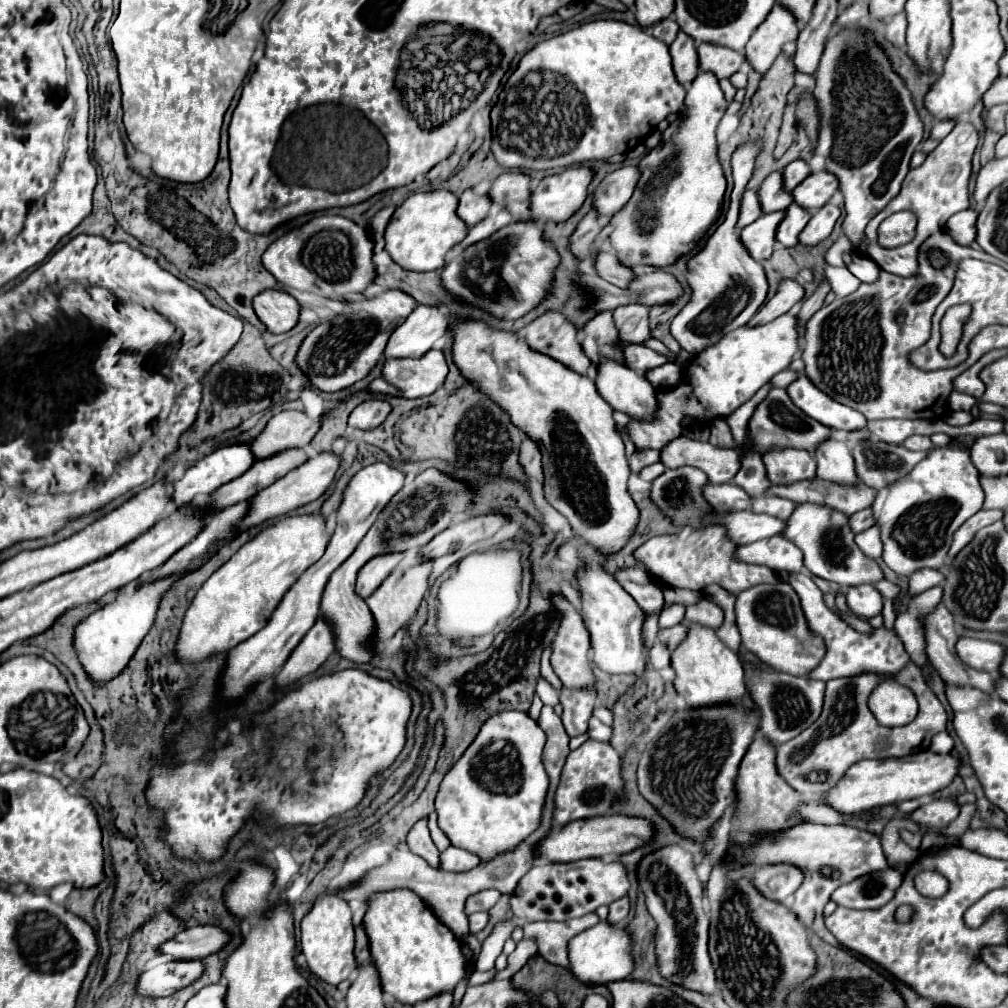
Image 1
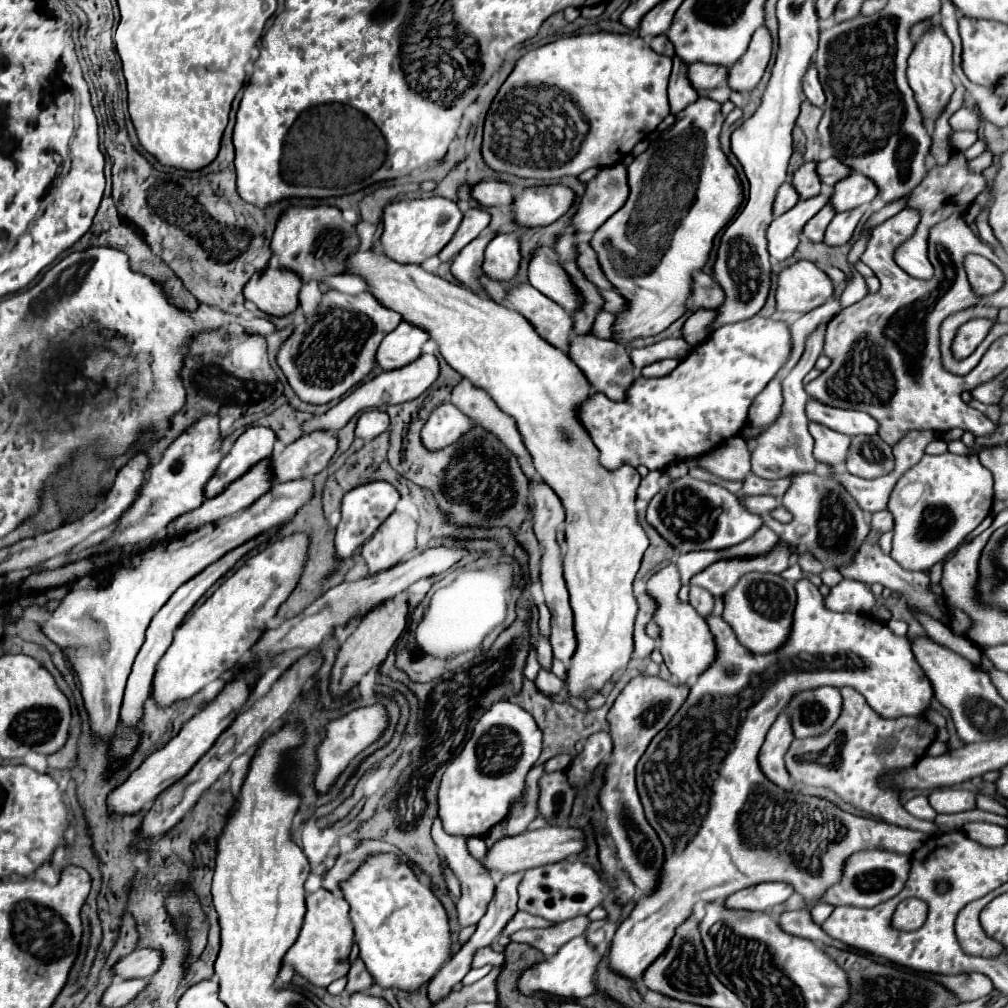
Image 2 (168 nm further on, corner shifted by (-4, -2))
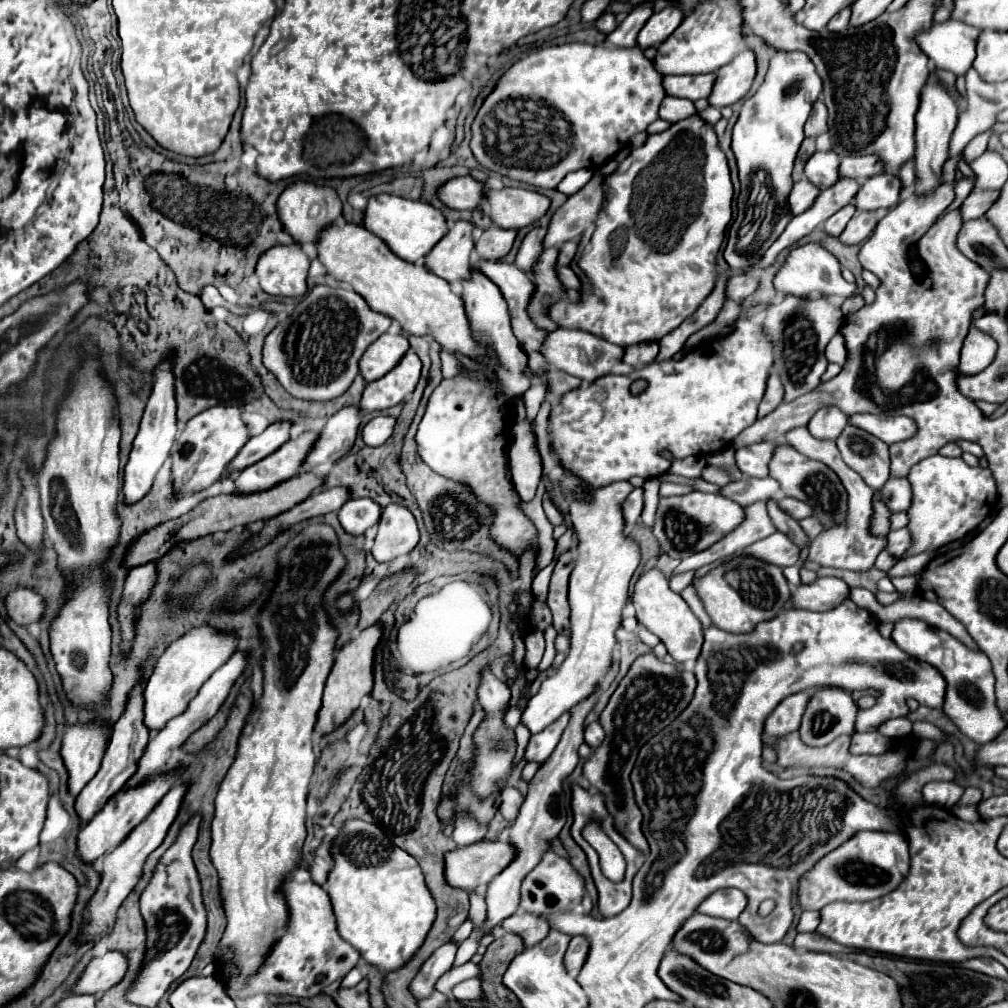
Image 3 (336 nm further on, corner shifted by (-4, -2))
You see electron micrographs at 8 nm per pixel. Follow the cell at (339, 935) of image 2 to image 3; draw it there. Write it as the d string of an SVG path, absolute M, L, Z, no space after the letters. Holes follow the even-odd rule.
M288 880L284 884L284 894L286 894L288 912L290 912L288 926L284 928L274 950L266 958L262 972L254 974L246 982L242 982L238 976L226 982L226 992L234 1000L248 998L260 992L312 998L320 994L322 988L330 986L336 978L346 976L360 958L360 954L338 934L330 896L322 886L314 882L298 884L296 880Z

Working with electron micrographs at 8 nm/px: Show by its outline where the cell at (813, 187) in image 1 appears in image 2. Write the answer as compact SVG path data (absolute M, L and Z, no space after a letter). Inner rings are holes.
M854 172L842 182L838 182L838 186L834 186L830 204L836 212L846 212L862 204L870 204L876 196L878 188L874 186L874 182L870 182L870 178L866 178L864 174Z

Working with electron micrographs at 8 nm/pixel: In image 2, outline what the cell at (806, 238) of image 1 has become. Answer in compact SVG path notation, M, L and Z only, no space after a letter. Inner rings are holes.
M854 208L854 210L850 210L850 212L840 212L840 214L836 214L834 220L830 222L828 230L826 230L824 242L826 242L828 246L842 246L842 244L846 244L846 242L852 238L854 228L856 228L856 224L860 222L862 214L864 214L864 208Z

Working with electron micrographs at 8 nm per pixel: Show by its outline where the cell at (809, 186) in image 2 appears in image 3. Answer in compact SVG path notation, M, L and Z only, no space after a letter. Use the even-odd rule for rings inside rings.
M832 150L814 152L804 166L804 176L820 190L826 190L834 182L838 182L838 162L840 156L834 154Z

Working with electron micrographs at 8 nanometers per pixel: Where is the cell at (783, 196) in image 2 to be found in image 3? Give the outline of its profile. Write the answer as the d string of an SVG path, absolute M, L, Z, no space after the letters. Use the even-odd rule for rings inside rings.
M800 180L792 186L792 192L788 196L788 204L790 204L790 212L792 214L800 214L800 210L806 210L806 206L810 206L810 202L814 202L814 198L820 194L820 190L816 186L812 186L812 182L808 180Z

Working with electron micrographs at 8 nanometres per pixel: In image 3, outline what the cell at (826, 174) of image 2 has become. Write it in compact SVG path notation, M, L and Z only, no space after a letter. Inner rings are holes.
M860 156L860 158L842 158L840 162L840 178L852 178L864 182L866 178L882 172L882 162L874 156Z

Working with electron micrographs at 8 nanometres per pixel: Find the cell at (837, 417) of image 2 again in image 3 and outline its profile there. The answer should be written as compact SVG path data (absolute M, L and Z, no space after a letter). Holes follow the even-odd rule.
M854 414L848 416L848 422L868 434L880 438L886 444L902 442L914 434L914 422L906 416L874 416L874 414Z

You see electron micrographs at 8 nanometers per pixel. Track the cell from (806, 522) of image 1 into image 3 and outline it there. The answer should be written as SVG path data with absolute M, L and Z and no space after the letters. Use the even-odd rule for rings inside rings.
M786 444L786 446L780 446L778 452L774 452L774 458L770 460L770 476L778 480L784 496L810 504L814 510L814 516L820 520L824 530L844 524L846 514L848 514L846 488L828 466L822 466L822 462L810 462L810 458L798 454L798 450Z

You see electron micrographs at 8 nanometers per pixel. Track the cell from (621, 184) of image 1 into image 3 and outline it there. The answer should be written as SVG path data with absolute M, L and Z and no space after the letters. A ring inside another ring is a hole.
M594 174L592 180L572 194L552 216L544 246L560 246L568 240L578 240L586 226L596 218L604 204L604 176Z

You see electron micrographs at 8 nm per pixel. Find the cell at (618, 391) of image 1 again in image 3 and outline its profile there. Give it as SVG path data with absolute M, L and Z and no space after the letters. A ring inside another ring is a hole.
M558 328L558 330L550 332L550 338L544 342L542 354L552 368L558 368L570 376L578 376L584 382L594 382L594 380L608 376L612 372L612 368L622 360L624 348L614 346L614 344L610 344L610 342L590 334L590 332Z

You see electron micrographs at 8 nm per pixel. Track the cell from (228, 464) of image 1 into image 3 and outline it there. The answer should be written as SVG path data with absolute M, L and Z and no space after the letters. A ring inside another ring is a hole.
M276 422L276 424L270 424L262 434L252 436L246 442L246 446L238 452L238 456L230 462L222 480L228 480L234 472L240 472L240 470L256 464L258 460L266 458L268 454L276 452L288 440L288 432L290 432L288 422Z

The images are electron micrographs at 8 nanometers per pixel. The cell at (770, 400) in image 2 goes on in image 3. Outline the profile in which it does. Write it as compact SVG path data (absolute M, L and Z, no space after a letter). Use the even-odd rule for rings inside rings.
M776 370L770 372L770 378L768 378L768 388L766 388L766 394L760 402L760 408L758 408L758 418L770 414L772 410L776 410L782 401L784 400L784 386L776 374Z

